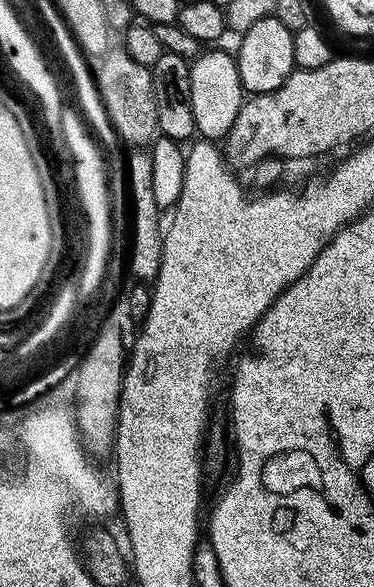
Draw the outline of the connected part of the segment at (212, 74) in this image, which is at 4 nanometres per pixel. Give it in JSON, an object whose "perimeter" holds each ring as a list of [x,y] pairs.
{"perimeter":[[[220,48],[205,49],[190,62],[190,104],[194,112],[196,134],[204,140],[227,139],[230,128],[234,120],[238,120],[238,112],[246,101],[246,91],[235,57],[216,49]]]}

